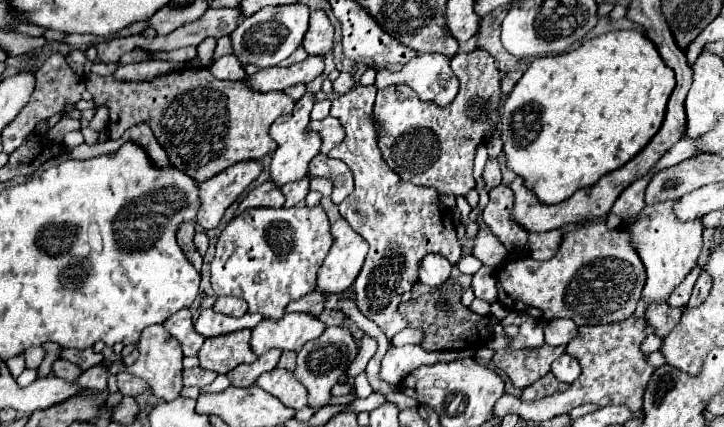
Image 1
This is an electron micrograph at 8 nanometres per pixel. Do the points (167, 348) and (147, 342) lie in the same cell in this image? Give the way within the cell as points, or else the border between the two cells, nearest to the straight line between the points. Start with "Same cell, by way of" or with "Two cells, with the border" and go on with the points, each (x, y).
Same cell, by way of (157, 346)

